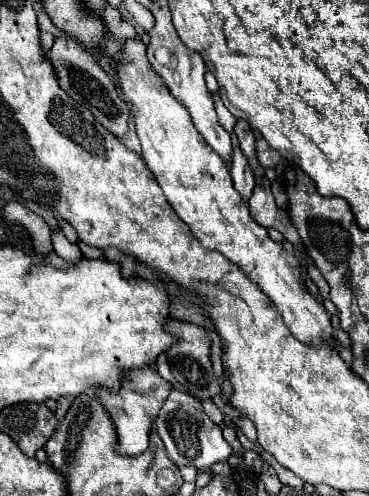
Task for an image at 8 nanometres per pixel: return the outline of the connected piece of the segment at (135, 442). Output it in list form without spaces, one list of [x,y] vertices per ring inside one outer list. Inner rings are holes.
[[[148,367],[142,369],[130,369],[122,373],[122,387],[118,391],[108,391],[104,387],[96,387],[96,397],[104,403],[106,411],[112,415],[112,421],[116,423],[118,435],[120,435],[120,453],[124,455],[140,455],[148,447],[148,433],[152,429],[154,419],[158,417],[158,411],[168,397],[168,391],[172,385],[164,381],[158,373],[154,373]]]

